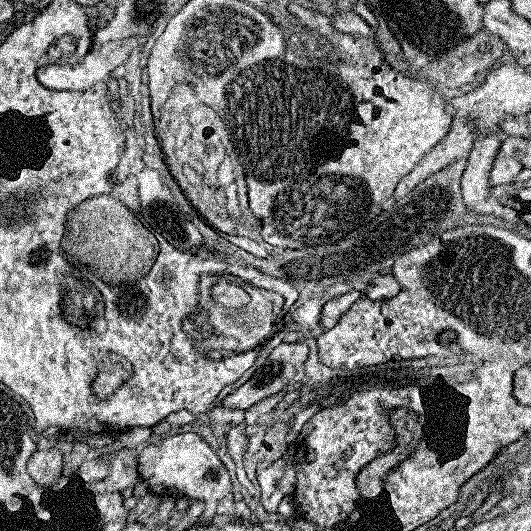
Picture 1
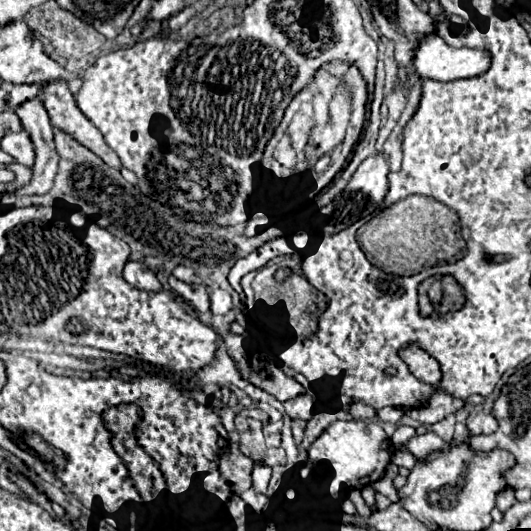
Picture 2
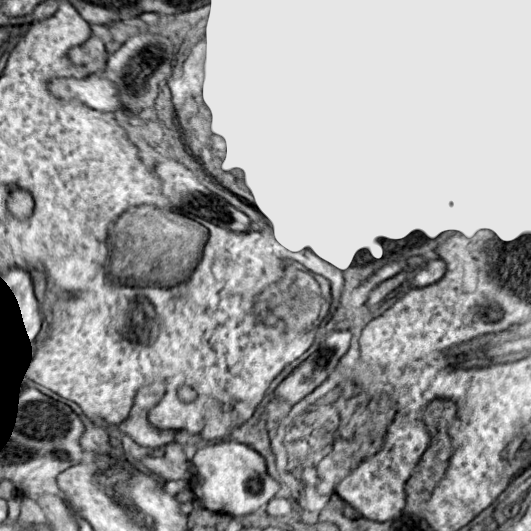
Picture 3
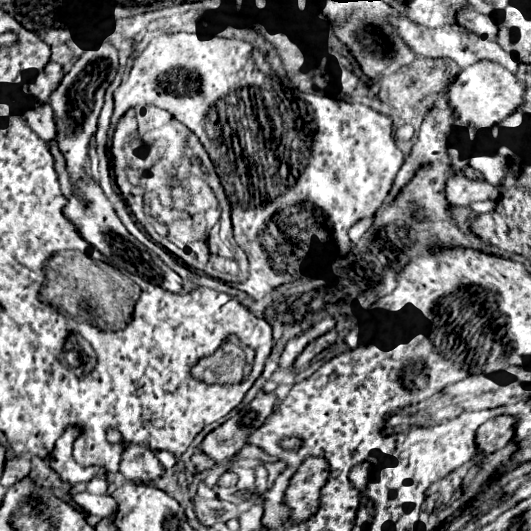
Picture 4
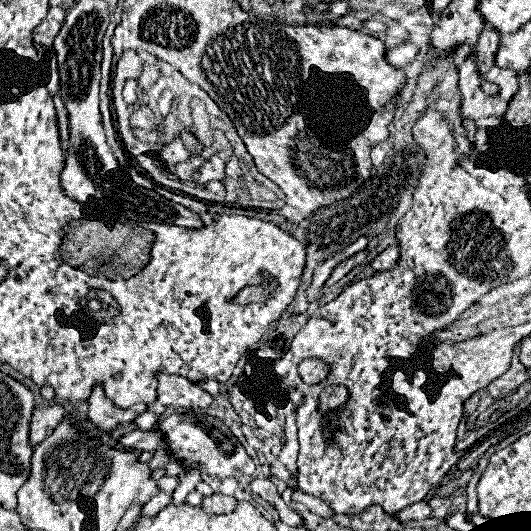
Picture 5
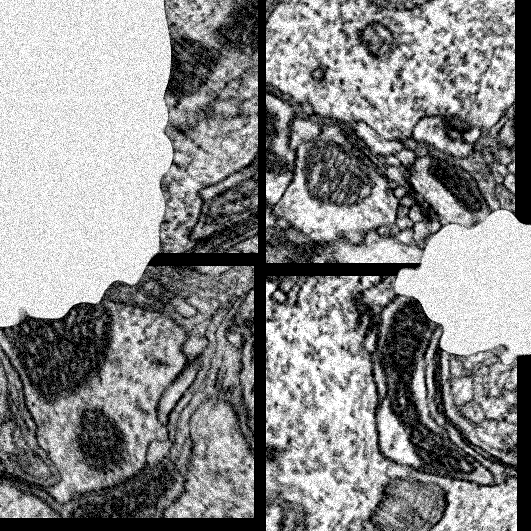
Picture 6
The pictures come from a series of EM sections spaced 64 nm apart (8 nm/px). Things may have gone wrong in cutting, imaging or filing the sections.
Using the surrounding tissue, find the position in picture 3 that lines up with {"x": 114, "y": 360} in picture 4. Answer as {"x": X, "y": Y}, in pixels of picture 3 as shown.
{"x": 182, "y": 315}

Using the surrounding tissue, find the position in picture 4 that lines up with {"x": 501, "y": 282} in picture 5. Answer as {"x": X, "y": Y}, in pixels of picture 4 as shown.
{"x": 485, "y": 366}

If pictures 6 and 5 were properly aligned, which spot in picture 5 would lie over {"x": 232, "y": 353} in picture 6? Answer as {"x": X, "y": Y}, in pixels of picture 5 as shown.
{"x": 448, "y": 61}

